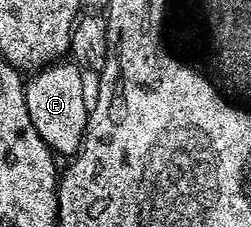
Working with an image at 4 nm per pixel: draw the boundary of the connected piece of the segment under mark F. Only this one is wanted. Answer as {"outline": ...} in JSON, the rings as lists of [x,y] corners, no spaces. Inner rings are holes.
{"outline":[[[60,60],[32,73],[26,79],[23,91],[25,104],[29,108],[29,120],[33,120],[37,136],[41,136],[41,140],[45,140],[47,147],[56,155],[73,156],[78,153],[79,145],[83,143],[89,113],[82,94],[84,79],[84,71],[71,60]]]}

